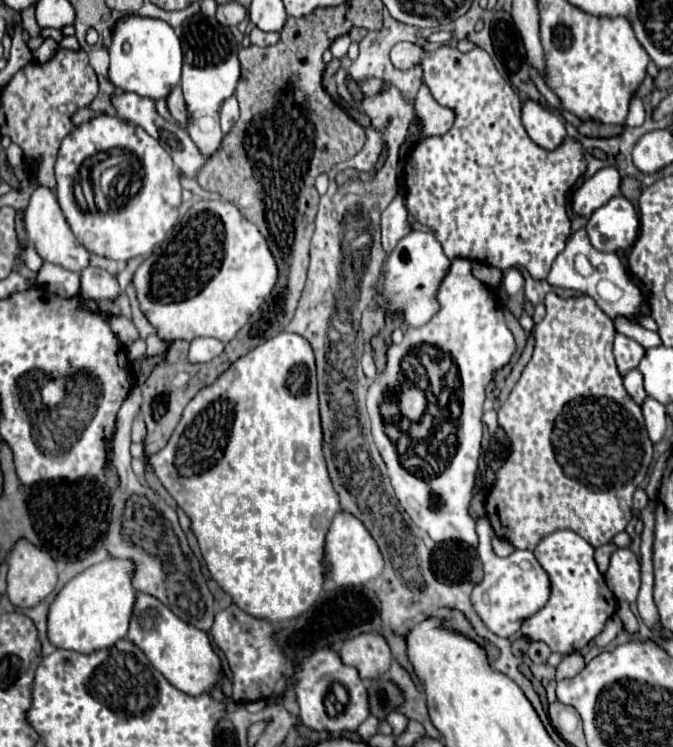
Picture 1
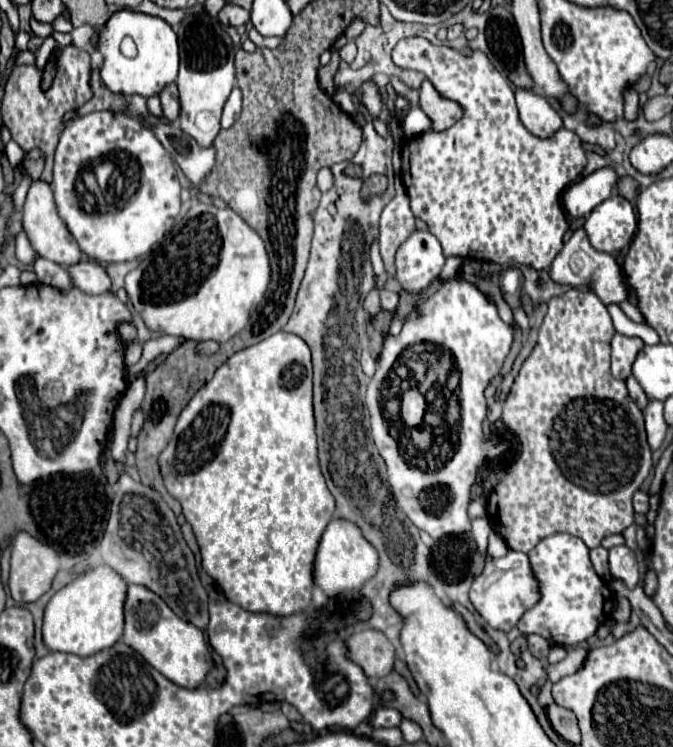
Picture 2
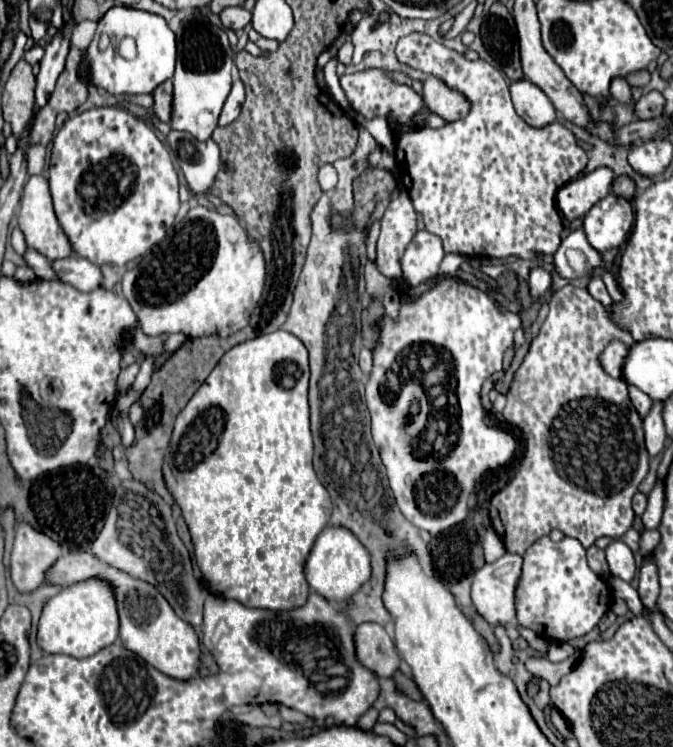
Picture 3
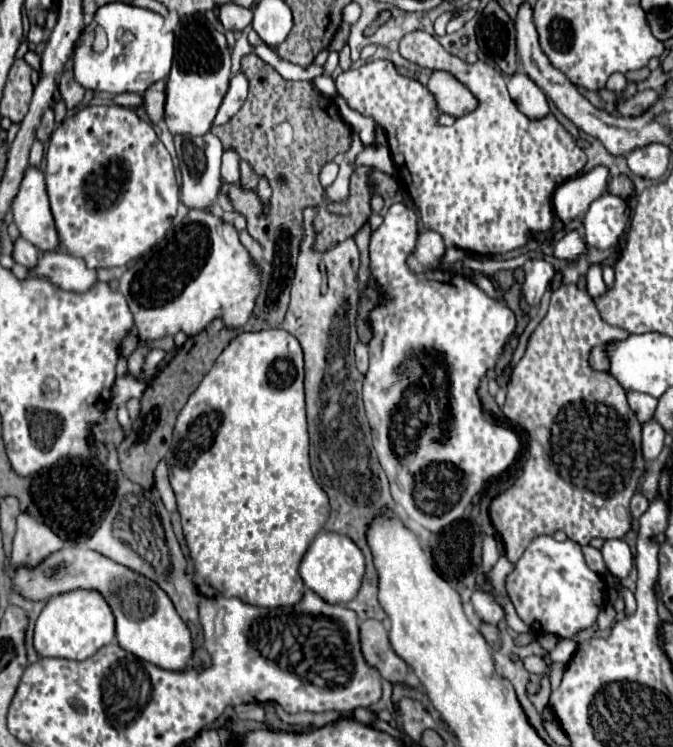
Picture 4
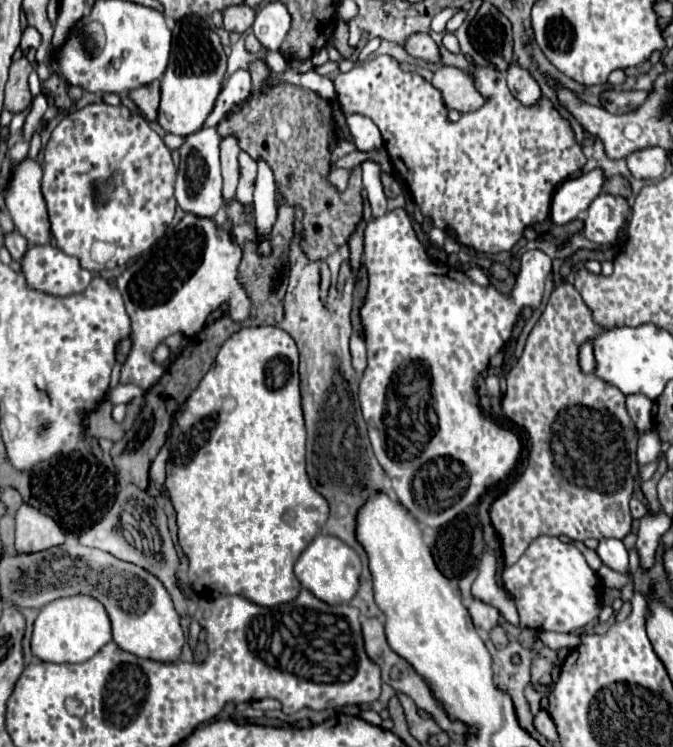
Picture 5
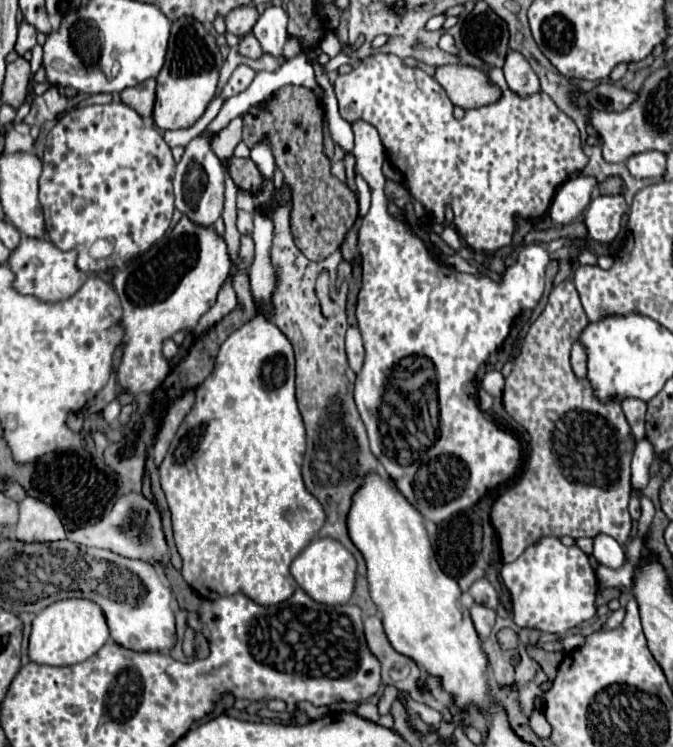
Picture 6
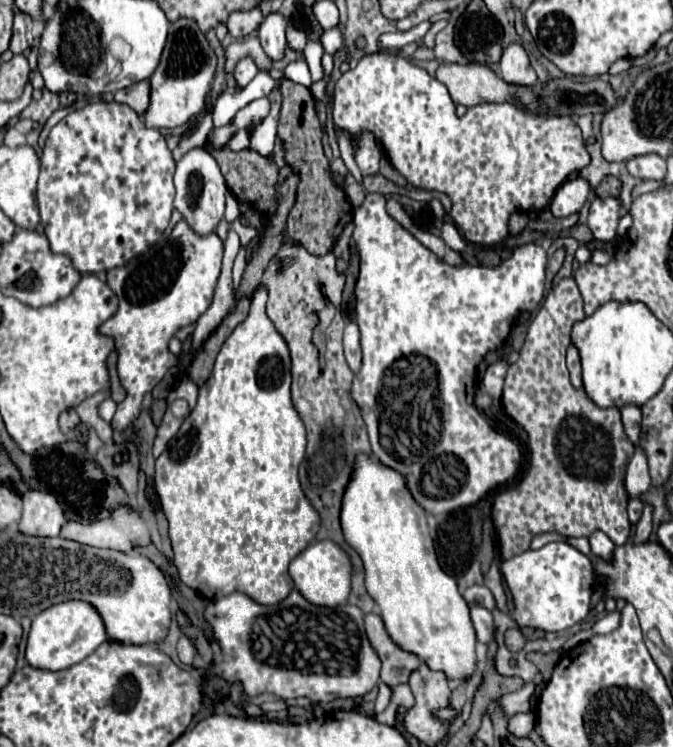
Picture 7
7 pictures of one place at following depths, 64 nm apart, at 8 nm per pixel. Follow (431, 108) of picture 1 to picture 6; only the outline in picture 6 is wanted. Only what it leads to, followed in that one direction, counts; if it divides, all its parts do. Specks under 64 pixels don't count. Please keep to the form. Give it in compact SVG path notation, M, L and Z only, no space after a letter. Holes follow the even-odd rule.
M462 64L438 66L434 78L446 90L452 104L464 110L492 104L502 96L500 88L488 80L488 74L482 68Z

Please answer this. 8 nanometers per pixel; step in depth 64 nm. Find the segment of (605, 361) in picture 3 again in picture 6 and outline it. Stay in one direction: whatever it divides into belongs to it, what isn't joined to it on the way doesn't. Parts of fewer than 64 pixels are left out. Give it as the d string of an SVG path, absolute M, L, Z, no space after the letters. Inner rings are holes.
M576 342L576 344L572 346L572 356L570 356L570 360L572 360L572 370L574 370L576 378L582 380L582 378L586 376L586 352L584 352L584 348L582 348L580 342Z

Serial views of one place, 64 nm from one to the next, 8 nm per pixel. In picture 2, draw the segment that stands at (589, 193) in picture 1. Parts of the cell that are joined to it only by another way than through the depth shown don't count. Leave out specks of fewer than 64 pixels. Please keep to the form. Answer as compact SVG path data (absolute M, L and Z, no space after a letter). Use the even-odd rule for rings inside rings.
M600 168L590 176L570 184L562 192L562 206L570 218L588 216L592 208L596 208L614 192L616 182L618 182L618 176L612 168Z

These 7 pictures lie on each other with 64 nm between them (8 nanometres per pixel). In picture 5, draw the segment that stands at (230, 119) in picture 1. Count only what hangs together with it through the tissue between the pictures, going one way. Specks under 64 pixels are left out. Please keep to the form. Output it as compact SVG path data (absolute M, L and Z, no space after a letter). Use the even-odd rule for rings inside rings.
M236 70L226 82L224 88L220 90L220 96L216 98L216 104L212 108L212 112L208 114L208 120L204 122L204 126L216 126L222 118L226 118L232 110L234 104L246 100L252 92L252 78L248 70Z

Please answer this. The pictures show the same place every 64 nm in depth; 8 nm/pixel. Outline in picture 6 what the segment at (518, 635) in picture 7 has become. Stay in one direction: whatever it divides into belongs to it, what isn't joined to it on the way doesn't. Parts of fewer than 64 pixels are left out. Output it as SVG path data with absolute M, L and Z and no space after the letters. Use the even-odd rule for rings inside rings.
M504 628L504 630L500 630L500 634L498 634L498 642L500 642L500 646L502 648L516 648L518 646L518 634L512 630L512 628Z

